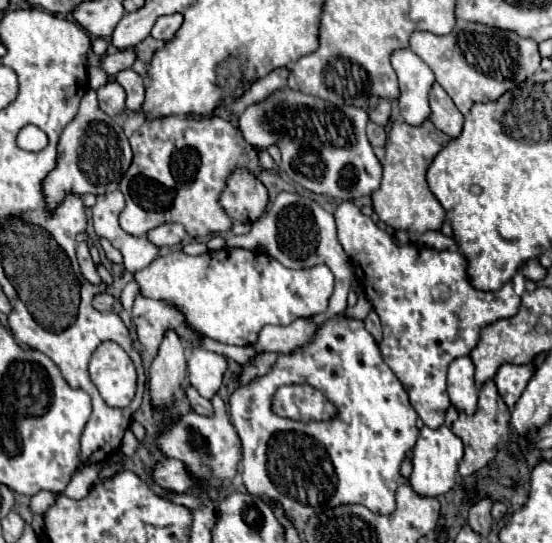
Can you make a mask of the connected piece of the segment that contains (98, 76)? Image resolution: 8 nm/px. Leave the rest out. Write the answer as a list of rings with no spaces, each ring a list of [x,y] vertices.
[[[89,66],[89,84],[93,90],[97,90],[99,86],[103,86],[107,82],[107,74],[101,68],[93,68]]]

